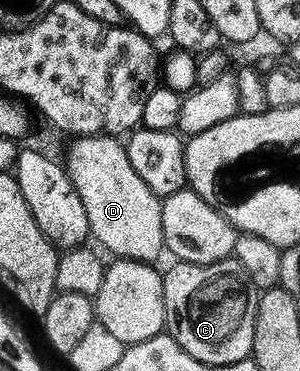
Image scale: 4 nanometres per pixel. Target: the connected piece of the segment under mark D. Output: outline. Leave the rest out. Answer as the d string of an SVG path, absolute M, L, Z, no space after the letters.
M80 136L69 141L70 149L66 152L66 160L64 159L64 167L66 173L72 178L72 186L76 186L76 194L80 194L80 202L84 202L84 211L88 214L88 226L90 227L90 235L96 241L99 240L108 251L111 257L121 258L124 260L144 260L147 262L157 261L158 255L164 252L164 226L162 225L162 200L152 190L148 190L145 182L137 176L136 170L132 170L132 162L128 162L128 154L126 153L125 143L121 139L113 136Z

